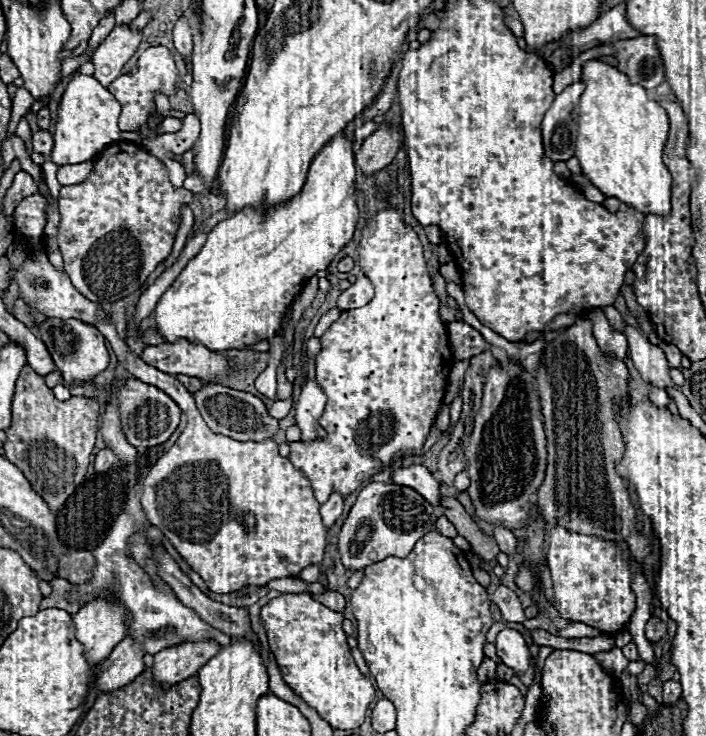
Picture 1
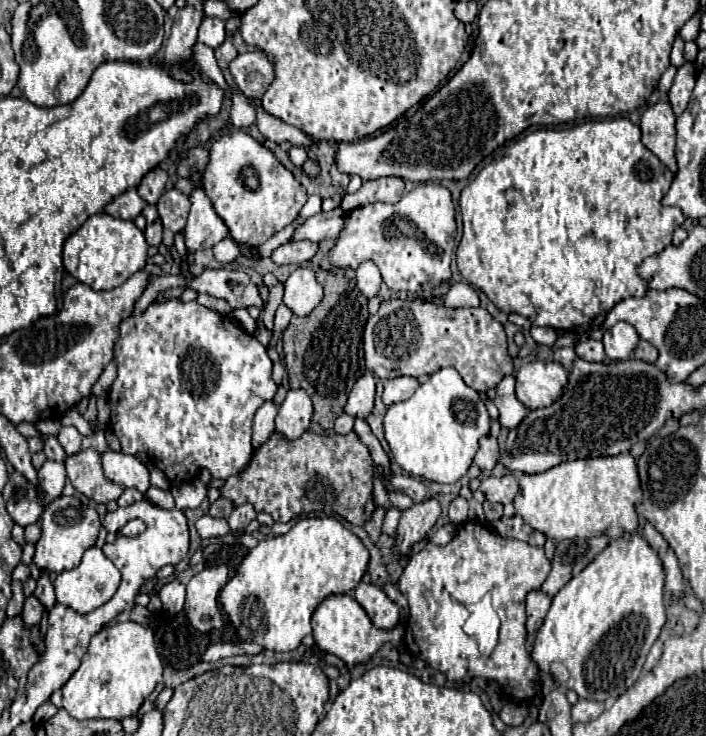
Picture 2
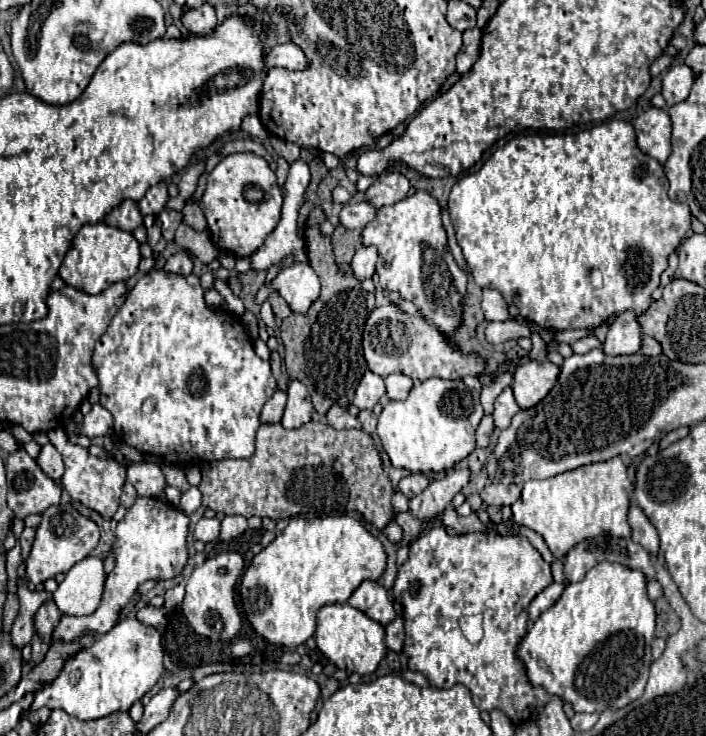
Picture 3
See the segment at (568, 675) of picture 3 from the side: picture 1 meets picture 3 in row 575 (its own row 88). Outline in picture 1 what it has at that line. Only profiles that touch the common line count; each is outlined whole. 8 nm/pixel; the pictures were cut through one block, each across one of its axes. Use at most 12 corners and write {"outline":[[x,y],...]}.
{"outline":[[584,62],[576,158],[602,194],[668,216],[666,110]]}

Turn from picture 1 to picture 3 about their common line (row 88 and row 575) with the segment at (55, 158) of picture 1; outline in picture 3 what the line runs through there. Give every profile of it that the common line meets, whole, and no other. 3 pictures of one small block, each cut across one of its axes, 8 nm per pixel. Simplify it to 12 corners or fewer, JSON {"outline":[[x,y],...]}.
{"outline":[[86,556],[52,598],[62,614],[94,614],[106,582],[104,562]]}

